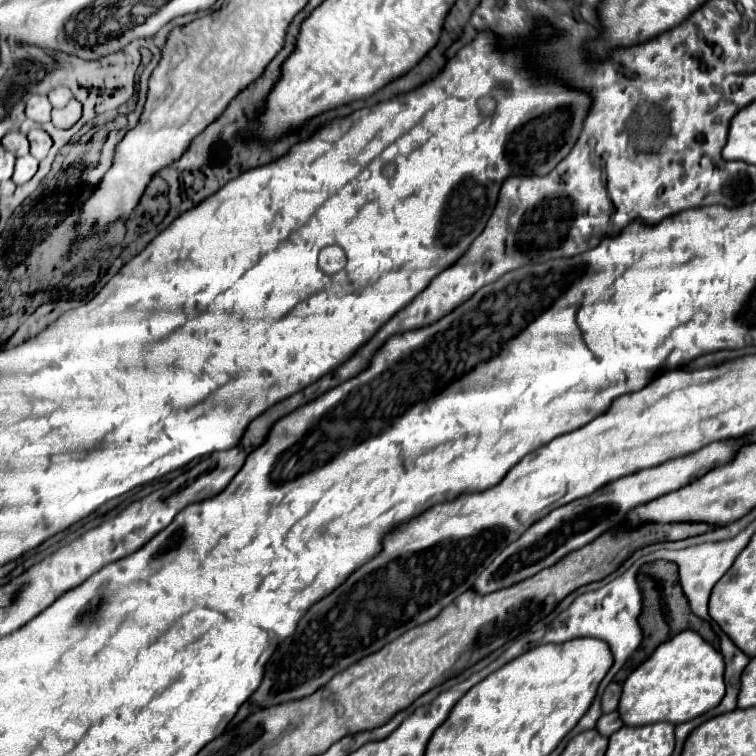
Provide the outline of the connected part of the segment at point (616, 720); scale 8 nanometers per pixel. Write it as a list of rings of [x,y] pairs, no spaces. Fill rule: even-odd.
[[[610,712],[610,714],[604,714],[598,724],[596,724],[596,730],[602,734],[602,736],[612,736],[612,732],[620,730],[620,726],[624,726],[622,718],[618,716],[618,712]]]

